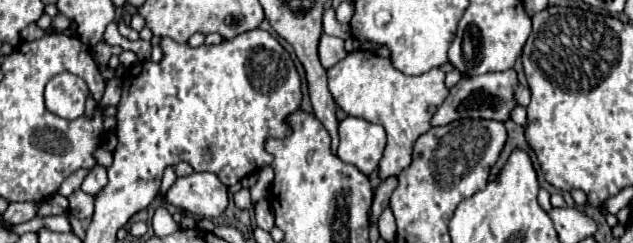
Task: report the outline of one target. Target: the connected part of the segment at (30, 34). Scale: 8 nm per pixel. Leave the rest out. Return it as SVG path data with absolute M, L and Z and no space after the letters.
M30 24L26 30L22 30L22 38L28 42L34 38L44 38L46 34L54 34L54 30L42 30L42 28L38 28L38 24Z

